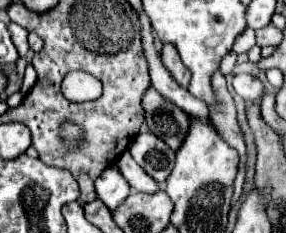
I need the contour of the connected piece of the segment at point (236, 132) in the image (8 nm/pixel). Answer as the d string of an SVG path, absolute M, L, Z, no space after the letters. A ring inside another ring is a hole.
M214 73L214 91L218 95L218 105L220 109L210 111L210 121L212 127L217 131L219 136L226 141L231 147L238 151L240 155L240 169L234 181L234 197L232 197L232 205L236 205L236 201L242 195L242 183L244 183L244 169L246 169L246 147L244 147L244 139L236 121L236 107L234 107L234 99L228 89L226 89L226 79L222 77L222 73Z

